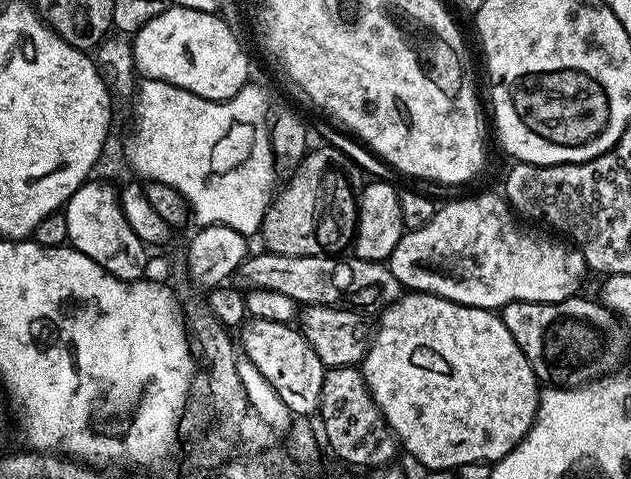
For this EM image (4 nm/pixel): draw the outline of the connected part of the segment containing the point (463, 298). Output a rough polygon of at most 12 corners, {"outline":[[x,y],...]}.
{"outline":[[502,194],[455,199],[404,230],[408,292],[470,307],[560,303],[579,248]]}

